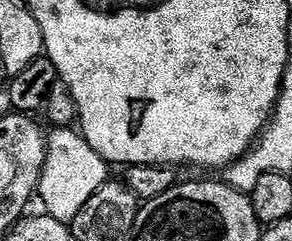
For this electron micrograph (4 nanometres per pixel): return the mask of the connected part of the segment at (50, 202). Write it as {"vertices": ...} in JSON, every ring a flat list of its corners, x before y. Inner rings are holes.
{"vertices":[[55,128,46,133,47,157,37,189,37,200,47,207,44,208,46,215,66,225,70,225,77,214,81,214,81,210,94,198,97,190,101,190,101,186,109,180,107,161,101,158,101,154,97,154,97,150,93,150,93,146,89,146,82,134,72,128]]}

